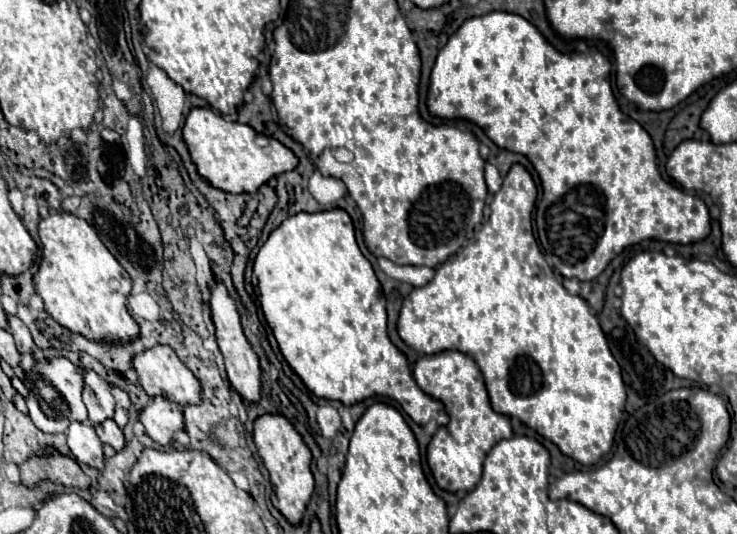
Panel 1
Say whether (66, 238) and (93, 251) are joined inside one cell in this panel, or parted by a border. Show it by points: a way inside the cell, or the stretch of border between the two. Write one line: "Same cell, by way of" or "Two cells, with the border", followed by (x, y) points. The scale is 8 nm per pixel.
Same cell, by way of (82, 247)

